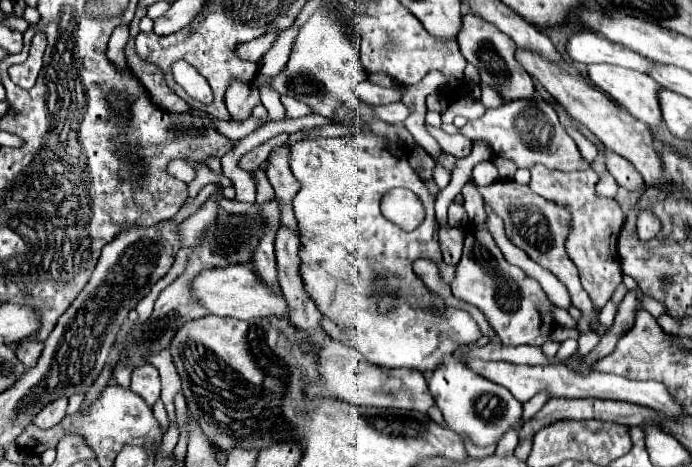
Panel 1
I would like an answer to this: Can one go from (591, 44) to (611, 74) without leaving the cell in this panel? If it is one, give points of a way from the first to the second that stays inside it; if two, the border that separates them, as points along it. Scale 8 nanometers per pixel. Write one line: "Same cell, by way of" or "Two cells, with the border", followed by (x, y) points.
Two cells, with the border (584, 68), (586, 66), (589, 66), (590, 64), (611, 64), (626, 67), (629, 69), (636, 69), (641, 73), (647, 74)

